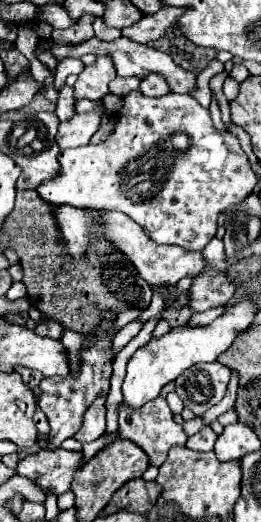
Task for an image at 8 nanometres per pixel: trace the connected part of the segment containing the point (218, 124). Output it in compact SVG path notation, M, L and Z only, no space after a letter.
M212 93L212 103L210 104L209 111L215 128L218 131L224 131L226 128L224 123L222 122L221 111L213 93Z

